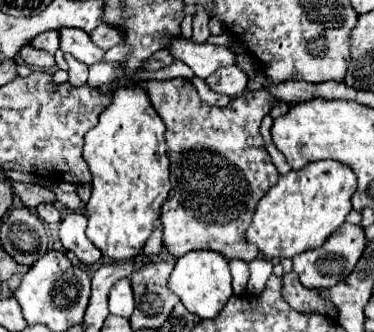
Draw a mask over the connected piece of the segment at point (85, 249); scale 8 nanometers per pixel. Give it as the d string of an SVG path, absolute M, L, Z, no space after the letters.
M70 212L60 222L60 242L66 250L74 252L82 264L96 264L100 260L100 250L84 234L86 216L82 212Z

